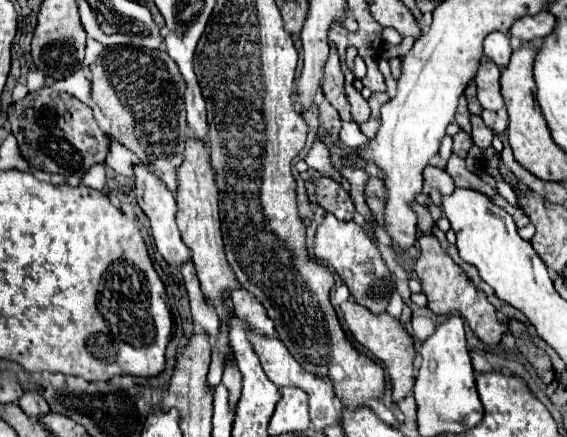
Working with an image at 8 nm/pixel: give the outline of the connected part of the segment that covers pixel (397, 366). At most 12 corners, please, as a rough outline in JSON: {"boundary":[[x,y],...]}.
{"boundary":[[341,303],[351,335],[385,363],[393,401],[413,389],[411,335],[391,315]]}

